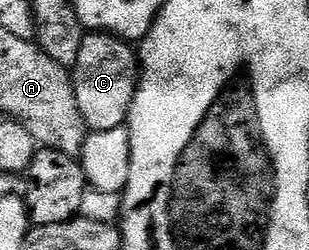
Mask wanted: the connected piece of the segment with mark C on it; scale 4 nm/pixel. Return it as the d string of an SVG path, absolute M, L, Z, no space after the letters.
M90 32L83 37L72 77L76 100L91 131L127 125L134 93L140 85L140 58L130 46L127 39L107 32Z

